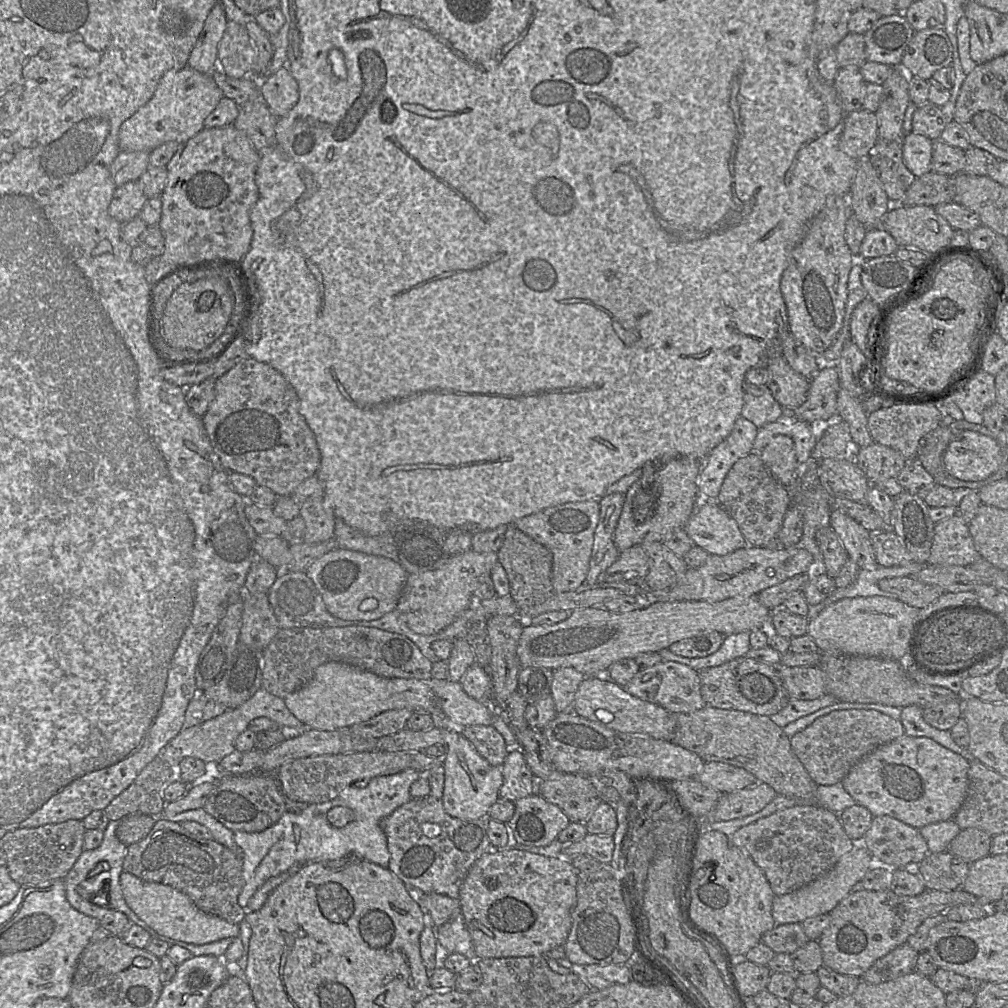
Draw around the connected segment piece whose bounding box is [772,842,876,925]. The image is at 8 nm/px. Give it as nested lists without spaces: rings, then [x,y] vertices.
[[[862,842],[854,843],[851,851],[842,856],[829,871],[795,891],[775,896],[772,905],[775,924],[802,923],[807,918],[829,914],[842,899],[851,893],[851,888],[862,881],[875,863]]]

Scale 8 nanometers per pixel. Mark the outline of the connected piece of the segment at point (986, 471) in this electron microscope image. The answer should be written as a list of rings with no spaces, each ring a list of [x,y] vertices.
[[[966,430],[953,434],[943,464],[951,476],[969,482],[981,481],[995,473],[1001,464],[1001,446],[990,436]]]

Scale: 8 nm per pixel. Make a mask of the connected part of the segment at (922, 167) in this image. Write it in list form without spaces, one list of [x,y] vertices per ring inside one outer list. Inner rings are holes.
[[[908,132],[903,136],[903,161],[908,170],[919,177],[931,171],[933,140],[915,133]]]

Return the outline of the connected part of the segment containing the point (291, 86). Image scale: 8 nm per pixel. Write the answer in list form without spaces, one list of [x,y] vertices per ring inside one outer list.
[[[282,66],[274,73],[259,79],[259,89],[272,114],[285,116],[299,99],[299,87],[295,78]]]

